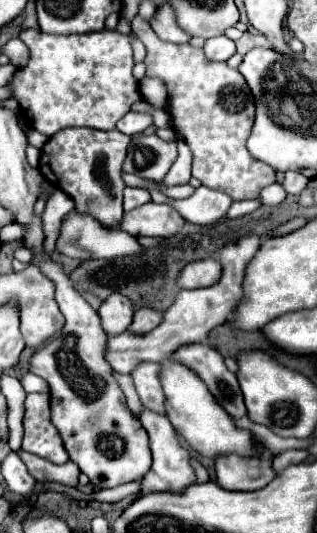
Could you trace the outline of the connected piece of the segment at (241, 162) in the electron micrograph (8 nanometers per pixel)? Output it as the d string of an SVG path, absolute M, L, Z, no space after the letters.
M143 17L133 19L133 33L143 41L147 47L147 77L157 77L165 83L167 95L169 95L169 115L171 115L171 127L183 137L183 141L189 145L193 153L193 177L197 177L205 187L217 189L239 199L257 199L261 187L275 183L275 169L265 165L263 161L257 161L247 151L245 143L251 133L253 121L255 121L255 101L249 85L245 83L243 75L237 69L227 67L227 63L213 63L203 55L203 49L191 47L191 45L175 45L161 41L155 31L151 29L149 21Z

